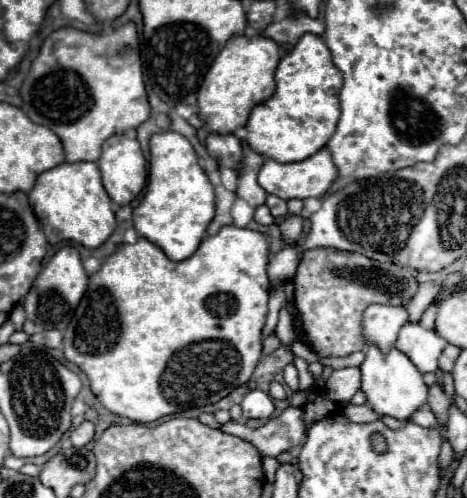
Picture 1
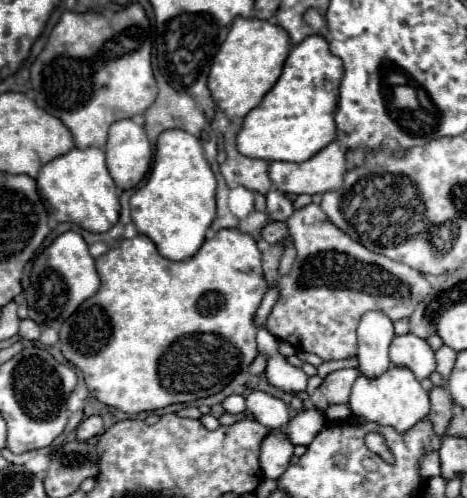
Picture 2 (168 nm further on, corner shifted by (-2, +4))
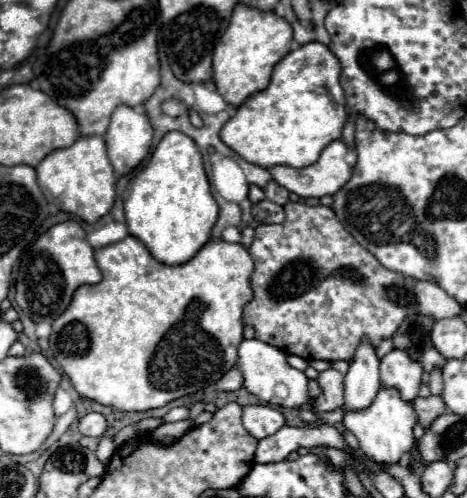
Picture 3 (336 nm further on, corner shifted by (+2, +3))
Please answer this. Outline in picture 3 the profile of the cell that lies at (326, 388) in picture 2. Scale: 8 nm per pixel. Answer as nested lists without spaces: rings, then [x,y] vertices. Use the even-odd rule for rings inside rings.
[[[328,369],[318,375],[318,383],[322,393],[316,399],[314,409],[316,411],[340,409],[344,405],[344,375],[336,369]]]

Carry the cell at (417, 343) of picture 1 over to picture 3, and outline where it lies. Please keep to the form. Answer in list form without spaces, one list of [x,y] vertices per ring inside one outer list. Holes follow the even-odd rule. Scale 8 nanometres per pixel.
[[[392,349],[380,361],[380,383],[386,389],[396,389],[404,401],[414,401],[418,397],[422,377],[422,365],[406,351]]]

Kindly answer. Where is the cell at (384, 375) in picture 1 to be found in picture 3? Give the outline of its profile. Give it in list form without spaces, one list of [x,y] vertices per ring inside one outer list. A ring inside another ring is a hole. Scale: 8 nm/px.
[[[380,389],[374,403],[364,411],[346,411],[344,425],[348,431],[352,431],[358,439],[360,451],[364,453],[364,465],[370,471],[382,471],[388,465],[394,465],[402,459],[404,453],[412,449],[416,443],[412,435],[412,427],[416,423],[416,413],[412,403],[402,401],[396,389]]]

